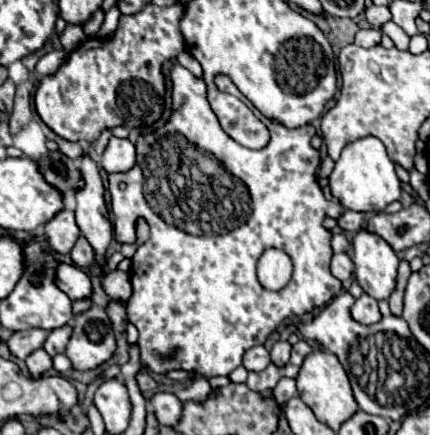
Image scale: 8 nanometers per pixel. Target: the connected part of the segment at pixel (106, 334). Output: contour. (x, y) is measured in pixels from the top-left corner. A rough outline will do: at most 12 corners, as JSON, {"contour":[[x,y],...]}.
{"contour":[[93,304],[73,318],[65,356],[93,370],[115,352],[107,312]]}

